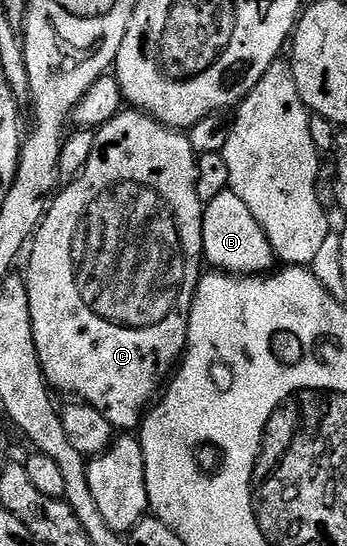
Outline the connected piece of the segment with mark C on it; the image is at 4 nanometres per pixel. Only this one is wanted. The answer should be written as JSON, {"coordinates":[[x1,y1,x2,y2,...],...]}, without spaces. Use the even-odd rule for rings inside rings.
{"coordinates":[[124,110,103,124,95,132,95,149,85,170,67,188,52,199,39,231,29,244,31,257,27,260,25,279,29,290,29,314,33,322,33,342,37,342,37,358,48,384,56,393,68,392,68,397,78,398,93,406,117,430,135,430,143,423,145,413,153,401,164,391,169,377,176,371,187,351,189,314,195,297,195,287,201,279,199,264,203,258,203,210,205,202,197,194,197,153,191,145,190,135,178,128,166,128,142,110]]}

